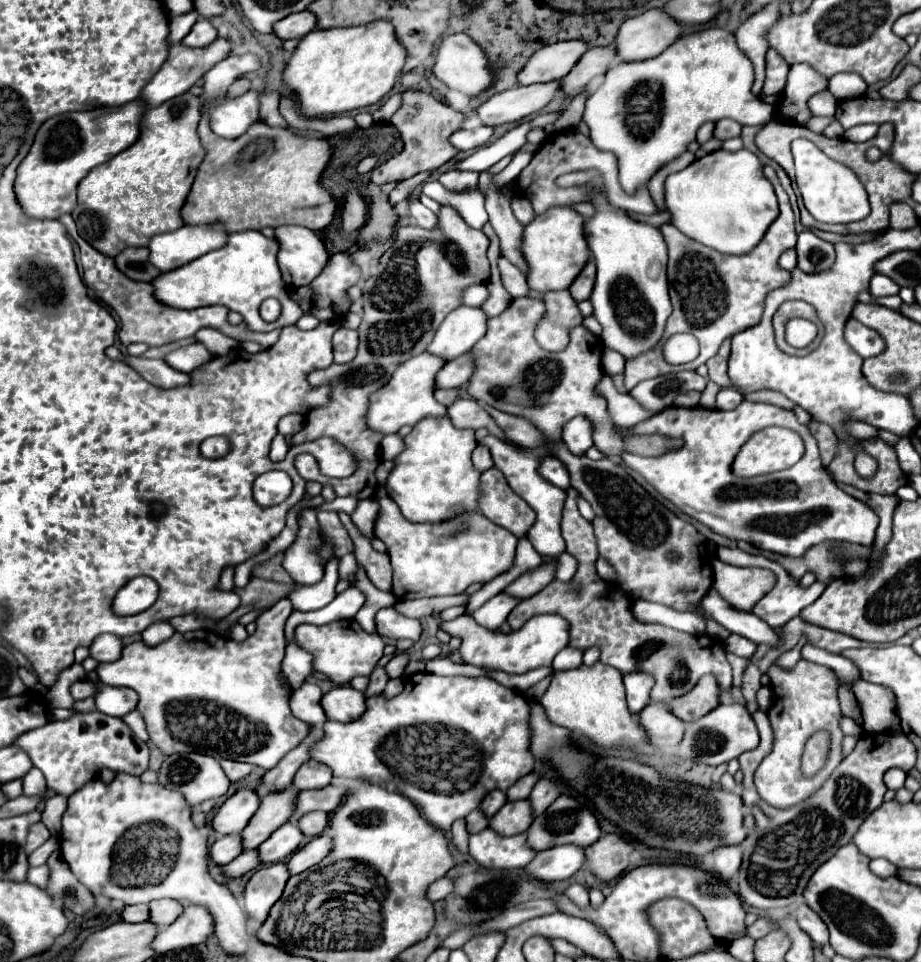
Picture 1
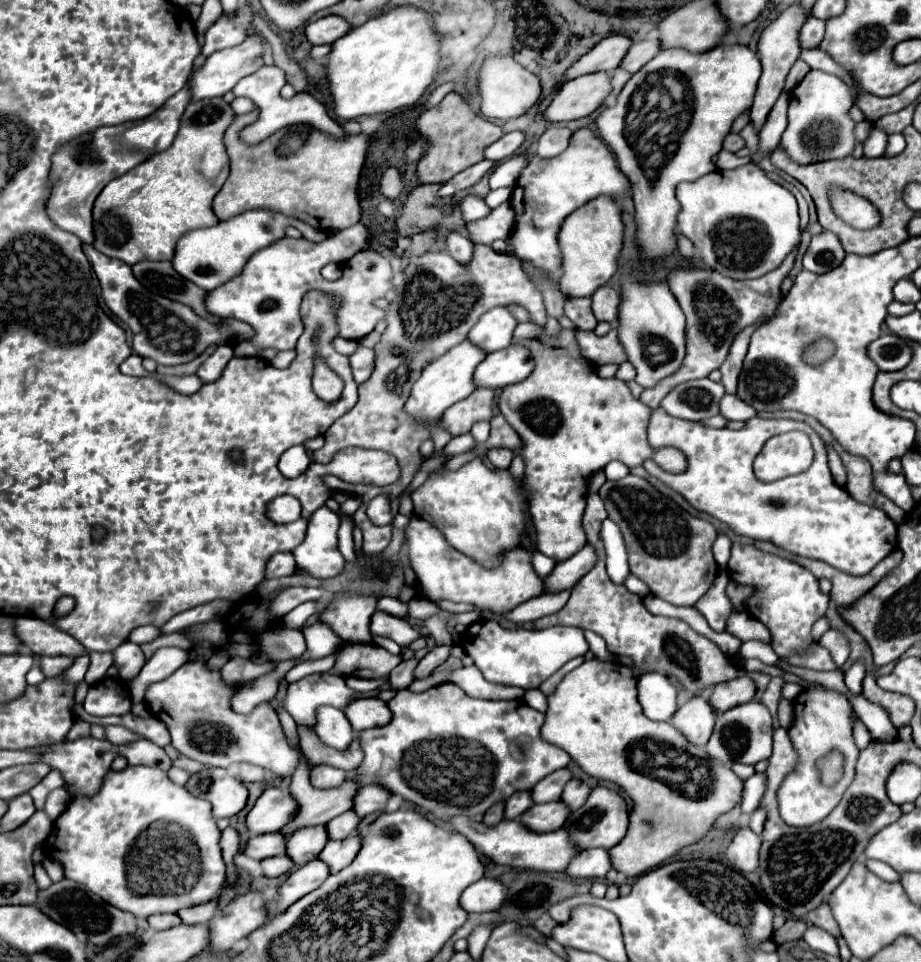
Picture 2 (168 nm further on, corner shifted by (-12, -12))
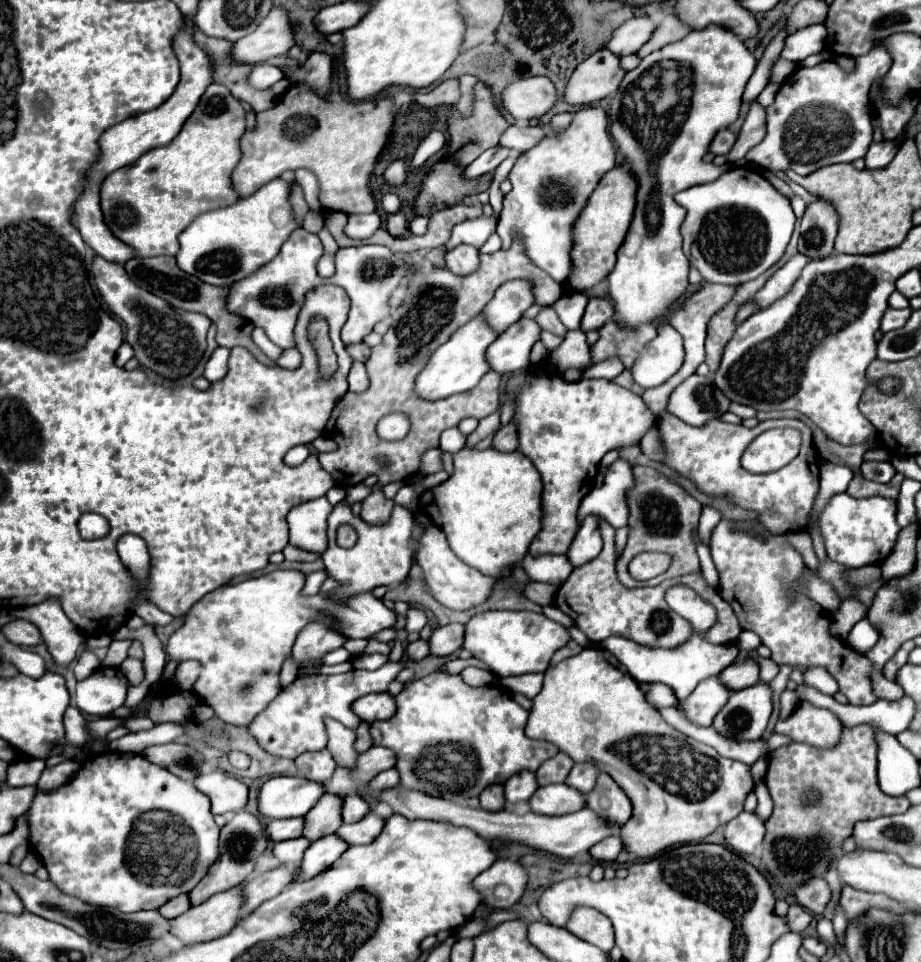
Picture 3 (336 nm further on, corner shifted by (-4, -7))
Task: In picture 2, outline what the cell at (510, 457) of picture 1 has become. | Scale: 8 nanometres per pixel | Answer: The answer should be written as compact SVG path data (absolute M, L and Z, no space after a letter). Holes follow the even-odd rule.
M562 330L558 338L542 336L540 340L524 340L522 344L530 348L532 358L536 360L536 368L526 380L506 386L498 400L500 412L524 442L524 448L517 454L526 462L524 484L530 492L530 514L536 528L536 550L554 558L556 562L568 560L586 546L582 514L586 508L588 482L594 472L602 470L612 460L620 460L634 468L640 466L646 458L653 459L668 472L682 472L686 468L686 458L680 450L672 447L652 450L646 438L646 426L652 410L630 394L626 382L600 378L594 368L580 356L574 334L574 330Z

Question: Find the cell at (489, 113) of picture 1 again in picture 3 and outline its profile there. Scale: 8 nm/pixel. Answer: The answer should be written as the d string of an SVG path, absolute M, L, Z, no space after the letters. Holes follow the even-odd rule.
M606 49L584 59L572 73L564 89L564 101L570 105L590 105L614 93L624 77L618 57Z

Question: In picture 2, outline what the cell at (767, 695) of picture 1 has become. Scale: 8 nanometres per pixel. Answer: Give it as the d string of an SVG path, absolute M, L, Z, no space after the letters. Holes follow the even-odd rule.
M780 700L780 706L778 706L778 720L780 720L780 726L782 728L788 728L792 724L792 718L794 718L794 710L792 710L792 700Z

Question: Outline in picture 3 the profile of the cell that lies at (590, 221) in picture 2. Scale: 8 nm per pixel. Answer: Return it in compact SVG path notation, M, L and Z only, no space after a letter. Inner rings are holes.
M622 167L608 171L600 179L596 191L592 191L592 195L586 203L586 209L578 215L576 225L572 225L572 241L574 241L572 251L570 251L572 271L566 279L570 289L574 289L574 291L592 289L616 265L616 251L626 237L628 225L630 225L632 213L634 213L634 203L636 203L634 193L636 193L636 181Z

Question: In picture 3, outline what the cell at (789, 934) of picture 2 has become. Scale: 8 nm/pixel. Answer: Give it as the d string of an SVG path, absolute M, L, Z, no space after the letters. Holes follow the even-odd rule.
M790 905L788 913L786 913L786 925L790 931L800 933L808 927L810 921L812 921L812 915L808 911L804 911L800 905Z

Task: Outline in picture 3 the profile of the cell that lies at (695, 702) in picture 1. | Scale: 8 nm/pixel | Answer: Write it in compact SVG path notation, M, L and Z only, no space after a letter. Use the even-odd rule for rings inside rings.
M738 657L728 669L722 671L720 681L730 689L730 691L738 691L744 687L752 687L758 683L758 665L752 659L746 657Z

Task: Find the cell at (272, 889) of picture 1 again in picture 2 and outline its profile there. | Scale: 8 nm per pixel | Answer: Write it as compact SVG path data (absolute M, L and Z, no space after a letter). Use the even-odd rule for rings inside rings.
M312 860L312 862L306 862L302 866L298 866L298 870L294 870L288 880L280 886L278 894L280 894L280 904L282 904L282 910L288 906L288 904L294 904L296 900L300 900L302 896L306 896L308 892L316 890L322 886L322 882L328 878L330 874L330 868L326 862L322 860Z

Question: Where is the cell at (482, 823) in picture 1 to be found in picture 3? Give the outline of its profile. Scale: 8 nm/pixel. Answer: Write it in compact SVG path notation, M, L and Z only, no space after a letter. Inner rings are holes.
M490 785L480 793L480 807L486 811L500 811L504 809L504 791L502 785Z

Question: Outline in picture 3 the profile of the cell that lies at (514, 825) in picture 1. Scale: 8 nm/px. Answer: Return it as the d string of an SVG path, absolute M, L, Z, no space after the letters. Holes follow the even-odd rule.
M564 783L538 787L532 799L528 801L530 809L540 815L566 815L580 811L584 807L584 795Z

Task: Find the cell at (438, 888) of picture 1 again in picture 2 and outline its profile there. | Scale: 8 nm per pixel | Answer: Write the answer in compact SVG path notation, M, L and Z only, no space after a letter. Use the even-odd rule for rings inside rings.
M482 878L466 888L460 898L460 904L462 908L466 908L466 912L494 912L502 908L508 898L510 890L500 880Z

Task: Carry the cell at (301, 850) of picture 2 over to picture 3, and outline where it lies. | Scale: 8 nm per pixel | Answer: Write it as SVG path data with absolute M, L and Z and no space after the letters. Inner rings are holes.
M322 795L320 801L308 811L304 817L304 831L302 837L310 843L316 839L322 839L324 835L330 835L342 825L340 819L342 799L336 795Z

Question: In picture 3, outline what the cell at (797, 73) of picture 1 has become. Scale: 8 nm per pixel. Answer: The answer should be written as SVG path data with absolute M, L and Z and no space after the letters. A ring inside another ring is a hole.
M876 45L868 55L856 59L856 69L848 75L834 61L822 61L816 67L798 67L780 87L776 101L766 109L768 133L746 155L748 161L770 169L792 169L808 175L818 167L832 163L852 163L864 157L872 143L872 121L866 111L868 89L874 79L888 73L892 57L886 45Z

